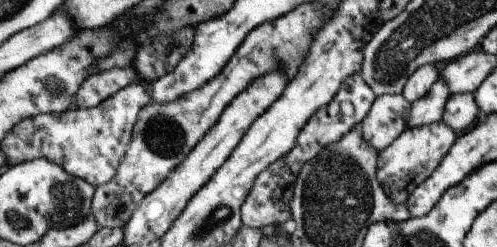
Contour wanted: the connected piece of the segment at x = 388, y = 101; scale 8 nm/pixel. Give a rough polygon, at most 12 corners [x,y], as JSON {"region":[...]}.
{"region":[[401,95],[375,97],[358,128],[381,151],[406,129]]}

